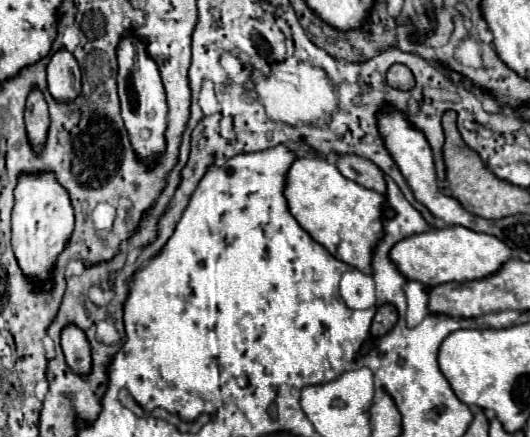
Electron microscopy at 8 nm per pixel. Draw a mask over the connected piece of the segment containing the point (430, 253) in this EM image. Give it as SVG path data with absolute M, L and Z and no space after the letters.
M454 225L446 229L432 229L428 233L410 235L394 245L390 257L404 277L432 287L450 281L484 279L496 273L496 269L500 269L500 265L504 265L504 261L512 257L512 249L508 249L508 245L504 245L504 241L500 241L494 235L476 233L472 229Z

